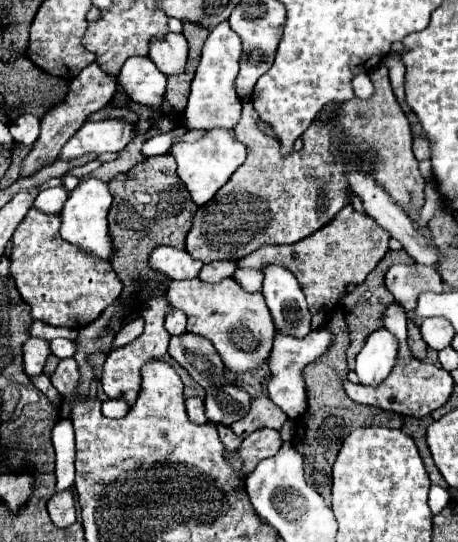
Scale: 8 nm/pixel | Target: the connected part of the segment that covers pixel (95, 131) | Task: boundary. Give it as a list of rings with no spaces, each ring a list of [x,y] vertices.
[[[125,120],[85,122],[85,126],[61,148],[61,160],[73,160],[85,154],[121,152],[133,138],[135,124]]]

